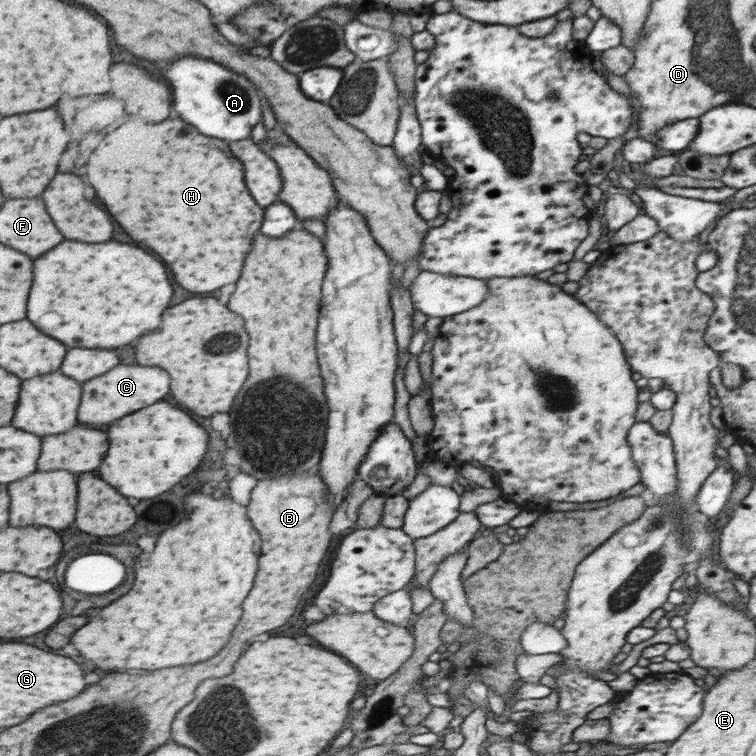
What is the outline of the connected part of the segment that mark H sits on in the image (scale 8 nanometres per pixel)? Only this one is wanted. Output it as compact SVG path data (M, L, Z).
M180 118L156 126L132 120L100 142L86 164L86 176L116 222L132 240L152 248L182 288L190 292L214 292L240 278L244 258L252 250L252 238L262 224L264 210L248 194L242 166L226 142L200 134Z

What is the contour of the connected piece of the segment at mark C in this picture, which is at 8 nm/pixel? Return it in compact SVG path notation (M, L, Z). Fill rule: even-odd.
M116 366L108 374L88 380L82 388L80 422L106 426L126 414L160 402L170 392L170 376L156 366Z

